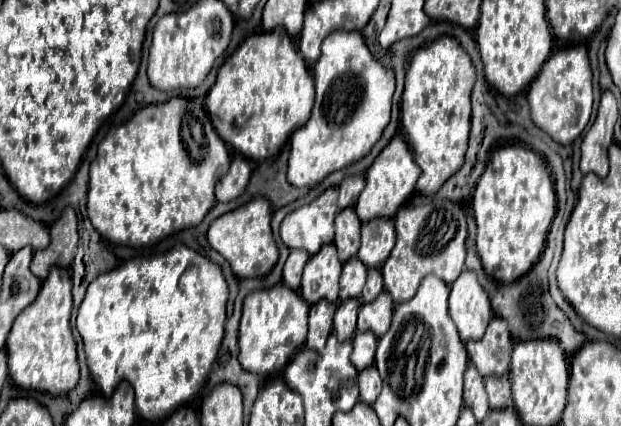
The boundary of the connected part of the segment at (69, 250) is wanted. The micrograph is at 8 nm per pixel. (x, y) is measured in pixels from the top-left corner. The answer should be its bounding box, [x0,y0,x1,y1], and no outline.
[30,207,78,281]

